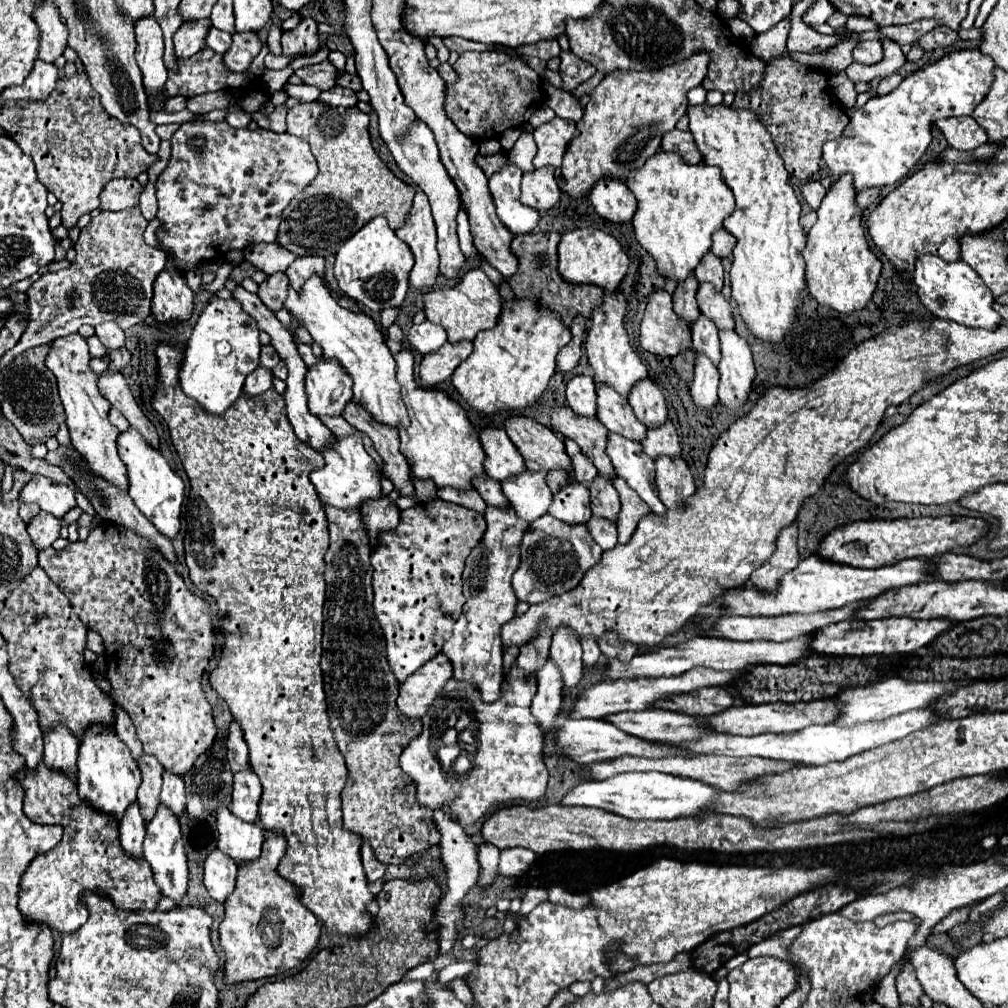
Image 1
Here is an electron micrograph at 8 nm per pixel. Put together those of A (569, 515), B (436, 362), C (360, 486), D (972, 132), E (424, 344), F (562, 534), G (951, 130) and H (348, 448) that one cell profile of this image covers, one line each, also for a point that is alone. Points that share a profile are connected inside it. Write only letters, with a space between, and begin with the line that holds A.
A
B
C H
D G
E
F

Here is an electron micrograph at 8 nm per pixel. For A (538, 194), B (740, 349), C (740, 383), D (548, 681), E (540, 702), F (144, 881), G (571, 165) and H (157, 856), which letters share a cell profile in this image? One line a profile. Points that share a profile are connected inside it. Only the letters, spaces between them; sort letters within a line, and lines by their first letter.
A
B C
D E
F
G
H

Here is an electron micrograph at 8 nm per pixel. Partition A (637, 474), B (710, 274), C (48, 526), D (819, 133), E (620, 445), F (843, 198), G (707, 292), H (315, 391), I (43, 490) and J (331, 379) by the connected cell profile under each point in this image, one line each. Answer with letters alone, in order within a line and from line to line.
A E
B
C
D
F
G
H J
I

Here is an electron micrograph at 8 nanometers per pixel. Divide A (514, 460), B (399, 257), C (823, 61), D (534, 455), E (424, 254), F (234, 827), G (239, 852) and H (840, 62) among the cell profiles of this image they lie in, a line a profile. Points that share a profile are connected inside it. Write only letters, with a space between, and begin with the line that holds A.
A
B
C H
D
E
F G

